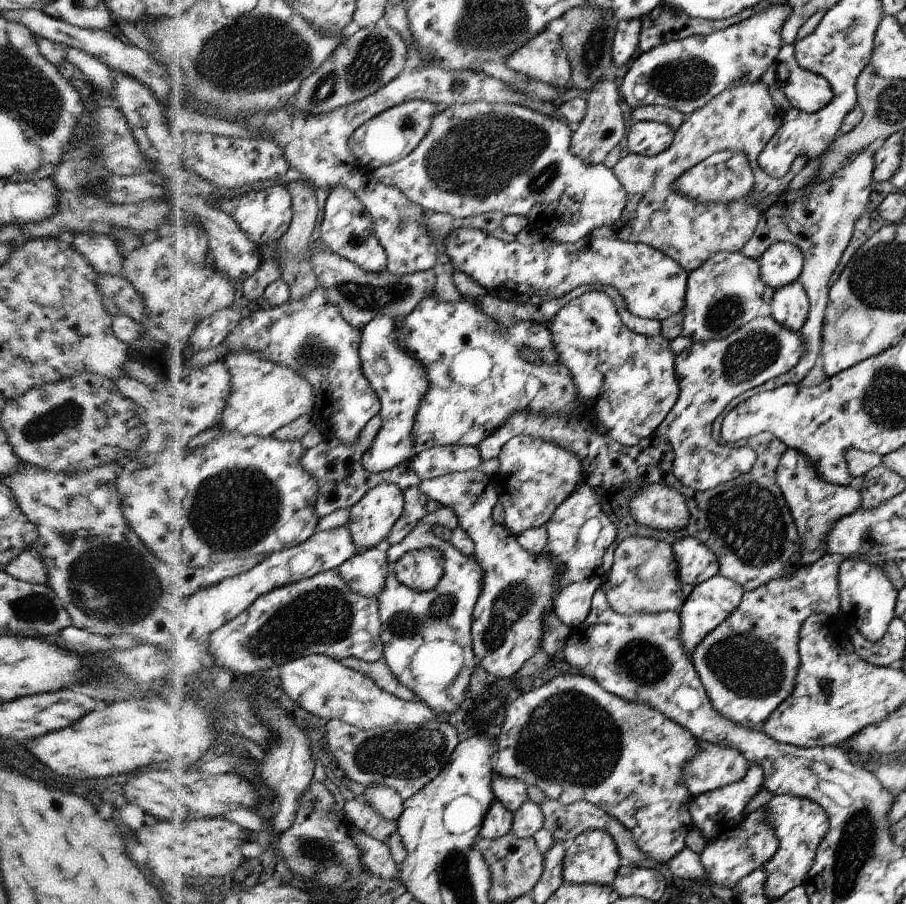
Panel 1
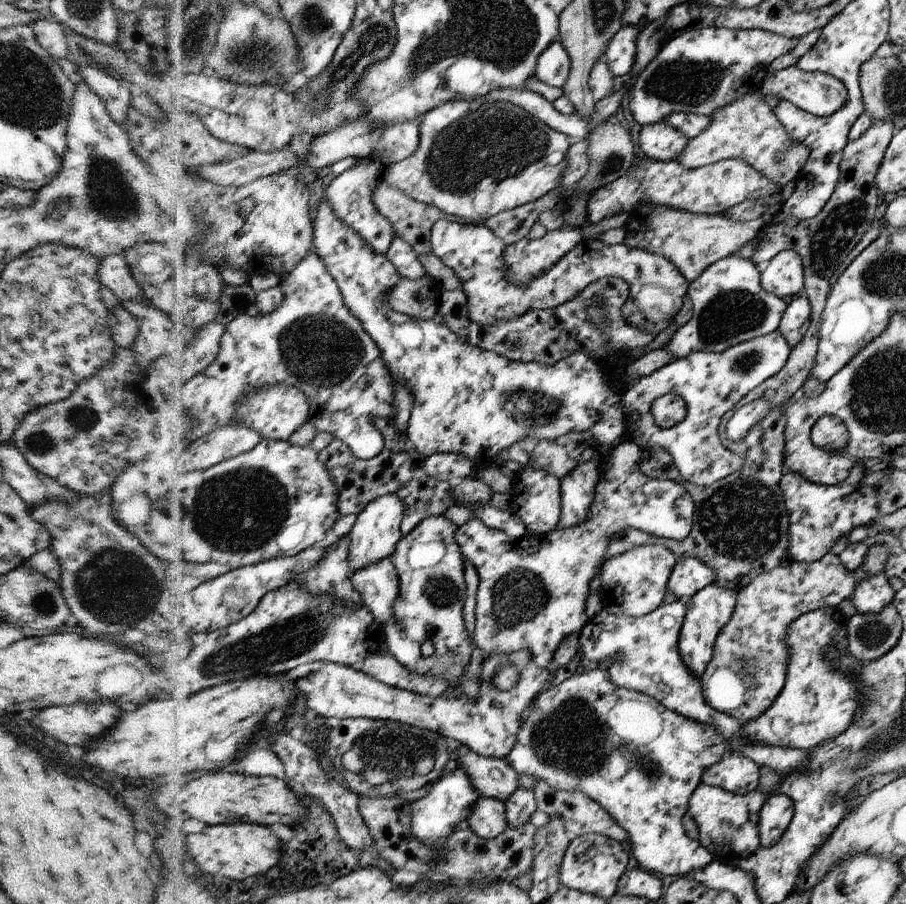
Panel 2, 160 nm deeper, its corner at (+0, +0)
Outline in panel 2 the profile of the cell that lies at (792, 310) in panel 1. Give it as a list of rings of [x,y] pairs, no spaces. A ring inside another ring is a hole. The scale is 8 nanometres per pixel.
[[[807,298],[798,299],[787,304],[783,317],[779,322],[778,332],[783,335],[791,348],[799,345],[806,337],[811,325],[811,303]]]

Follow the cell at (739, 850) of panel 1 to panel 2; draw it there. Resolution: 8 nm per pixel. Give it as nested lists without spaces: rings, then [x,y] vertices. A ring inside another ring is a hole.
[[[786,794],[770,796],[760,809],[758,836],[763,847],[772,846],[782,836],[793,817],[792,799]]]

